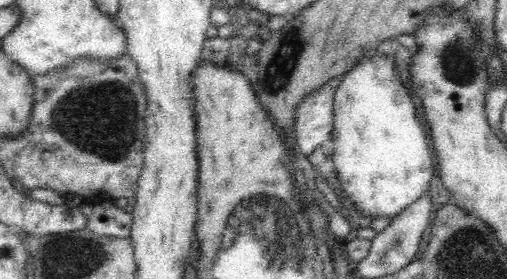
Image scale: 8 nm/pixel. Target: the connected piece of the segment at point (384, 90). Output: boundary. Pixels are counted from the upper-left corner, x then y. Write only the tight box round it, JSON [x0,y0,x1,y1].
[331,53,434,218]

